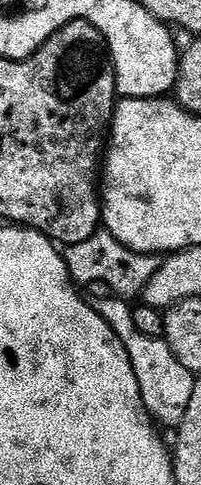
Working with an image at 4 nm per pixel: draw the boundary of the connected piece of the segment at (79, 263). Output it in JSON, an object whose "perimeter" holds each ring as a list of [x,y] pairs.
{"perimeter":[[[99,230],[83,243],[67,247],[63,251],[63,258],[75,285],[87,288],[92,283],[104,282],[112,288],[119,299],[121,297],[137,299],[164,261],[161,255],[130,250],[105,230]]]}

